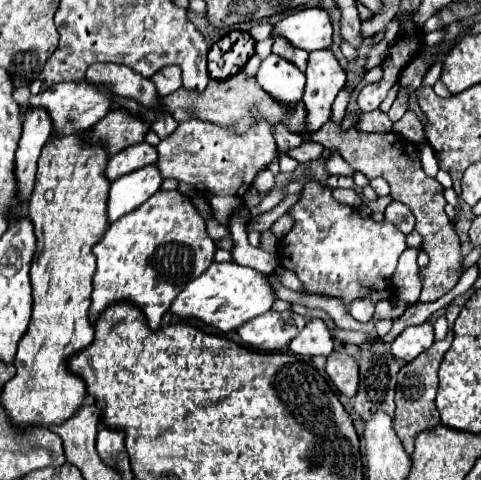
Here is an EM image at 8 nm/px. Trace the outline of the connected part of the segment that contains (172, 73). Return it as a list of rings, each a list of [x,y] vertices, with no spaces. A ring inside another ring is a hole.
[[[178,66],[162,68],[162,70],[156,72],[150,80],[154,82],[156,92],[160,92],[160,96],[172,94],[172,92],[176,92],[176,90],[182,86],[182,78],[180,78],[180,68],[178,68]]]

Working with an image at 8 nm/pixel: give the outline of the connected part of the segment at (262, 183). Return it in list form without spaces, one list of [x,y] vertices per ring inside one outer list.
[[[266,168],[264,172],[260,172],[260,176],[254,178],[254,188],[260,192],[260,194],[268,194],[272,188],[274,188],[274,174]]]

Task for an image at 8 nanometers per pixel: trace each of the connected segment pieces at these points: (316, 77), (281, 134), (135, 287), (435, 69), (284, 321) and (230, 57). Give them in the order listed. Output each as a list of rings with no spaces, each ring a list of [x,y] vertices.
[[[330,50],[310,52],[306,68],[304,108],[306,108],[306,134],[318,132],[318,128],[330,120],[332,102],[344,88],[346,74]]]
[[[276,124],[276,128],[274,128],[274,138],[276,138],[276,144],[278,144],[278,150],[280,150],[280,152],[290,150],[290,148],[296,148],[296,146],[302,144],[300,134],[294,134],[294,132],[290,132],[288,128],[282,128],[282,124]]]
[[[178,190],[156,192],[132,214],[112,222],[108,232],[94,244],[98,260],[94,292],[88,318],[92,324],[100,314],[116,304],[130,302],[146,316],[150,330],[158,330],[172,300],[214,260],[216,246],[206,232],[206,222],[192,202]]]
[[[437,61],[427,73],[426,76],[424,76],[422,80],[422,86],[430,86],[433,87],[434,84],[437,82],[437,80],[440,77],[441,71],[442,71],[442,62]]]
[[[268,310],[264,316],[258,316],[256,320],[242,324],[238,328],[238,334],[244,340],[244,344],[270,352],[290,344],[290,340],[302,332],[304,324],[306,320],[290,310],[286,312]]]
[[[230,32],[208,52],[208,74],[212,80],[226,80],[240,72],[254,56],[254,40],[248,32]]]

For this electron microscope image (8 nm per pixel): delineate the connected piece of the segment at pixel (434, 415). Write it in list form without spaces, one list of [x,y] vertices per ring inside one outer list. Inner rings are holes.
[[[452,332],[442,342],[434,342],[430,350],[422,352],[416,360],[404,364],[398,374],[398,386],[396,386],[396,418],[394,418],[394,430],[410,456],[414,452],[414,440],[422,430],[430,430],[440,424],[440,414],[436,410],[436,388],[438,388],[438,368],[452,344]]]

